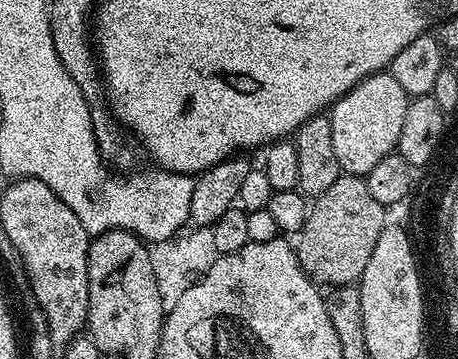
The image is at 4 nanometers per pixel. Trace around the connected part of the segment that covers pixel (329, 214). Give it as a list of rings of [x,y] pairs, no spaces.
[[[338,177],[324,195],[313,198],[306,225],[297,234],[296,252],[302,270],[322,287],[350,287],[361,282],[364,267],[376,251],[376,239],[387,227],[386,213],[387,206],[376,203],[369,193],[365,177]]]

